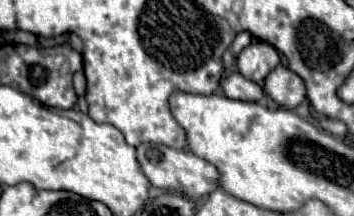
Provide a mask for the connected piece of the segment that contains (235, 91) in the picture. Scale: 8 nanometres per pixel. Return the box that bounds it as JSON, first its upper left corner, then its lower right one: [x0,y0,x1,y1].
[222,73,264,101]

